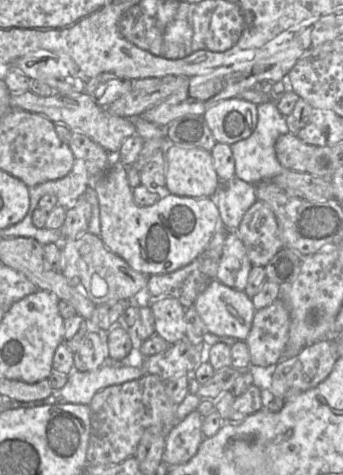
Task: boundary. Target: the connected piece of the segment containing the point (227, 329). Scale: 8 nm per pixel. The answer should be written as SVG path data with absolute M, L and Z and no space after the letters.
M214 279L193 306L203 321L205 331L218 337L247 339L256 310L252 298L244 290L228 287Z

